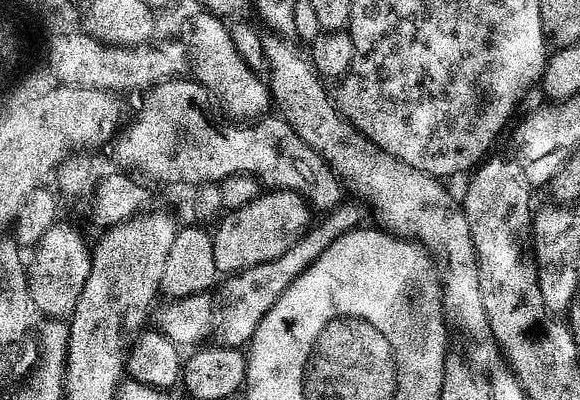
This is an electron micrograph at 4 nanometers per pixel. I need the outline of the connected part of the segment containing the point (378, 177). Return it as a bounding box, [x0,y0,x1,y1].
[265,38,482,314]

